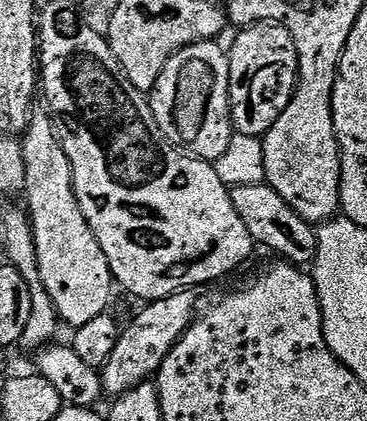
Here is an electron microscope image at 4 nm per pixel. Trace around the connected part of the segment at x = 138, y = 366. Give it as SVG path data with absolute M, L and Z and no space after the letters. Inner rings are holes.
M183 289L181 293L173 293L159 301L143 304L142 310L127 325L125 322L112 351L112 359L108 359L108 363L100 370L102 392L107 398L123 397L136 386L147 384L157 374L172 347L176 347L178 340L190 330L196 320L199 312L196 294L194 289Z

